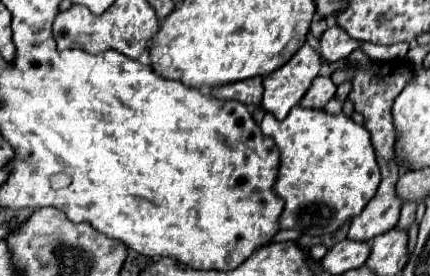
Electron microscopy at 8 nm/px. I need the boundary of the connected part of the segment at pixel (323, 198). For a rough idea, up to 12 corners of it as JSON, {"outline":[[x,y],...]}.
{"outline":[[267,112],[283,230],[331,234],[381,182],[371,134],[343,114]]}

